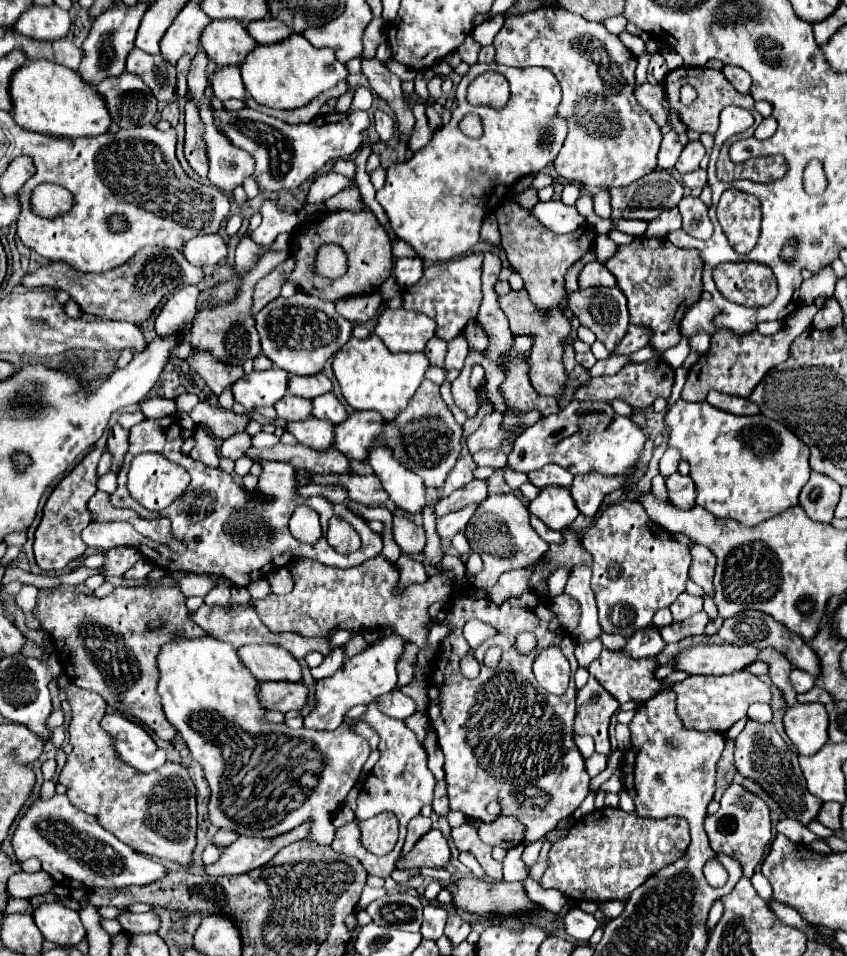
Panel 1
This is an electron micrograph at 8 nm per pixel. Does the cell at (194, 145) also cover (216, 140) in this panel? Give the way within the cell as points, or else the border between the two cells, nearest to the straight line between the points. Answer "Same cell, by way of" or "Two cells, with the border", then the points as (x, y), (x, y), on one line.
Two cells, with the border (198, 105), (198, 111), (200, 111), (202, 127), (204, 127), (206, 155), (209, 161), (209, 171), (206, 180)

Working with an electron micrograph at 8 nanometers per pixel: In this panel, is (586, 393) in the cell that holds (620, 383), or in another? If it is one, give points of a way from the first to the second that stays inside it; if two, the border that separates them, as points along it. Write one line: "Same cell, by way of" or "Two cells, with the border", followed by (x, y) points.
Same cell, by way of (610, 391)

